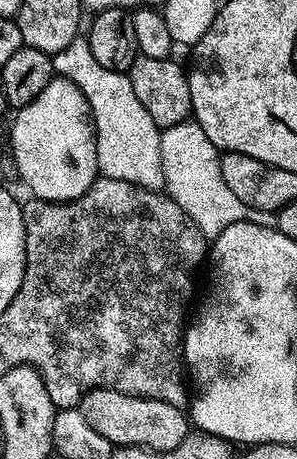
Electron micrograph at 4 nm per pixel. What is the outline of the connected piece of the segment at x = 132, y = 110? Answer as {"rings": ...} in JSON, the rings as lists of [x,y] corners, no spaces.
{"rings":[[[79,35],[64,47],[64,51],[53,54],[54,72],[59,77],[67,77],[74,83],[89,105],[90,120],[94,123],[96,139],[96,159],[101,176],[108,179],[120,179],[124,183],[139,185],[145,189],[162,191],[166,188],[164,167],[161,166],[161,132],[159,125],[148,115],[144,103],[136,99],[136,91],[132,91],[132,83],[126,73],[108,71],[108,67],[100,67],[96,59],[92,59],[92,47],[88,47],[85,36]]]}

